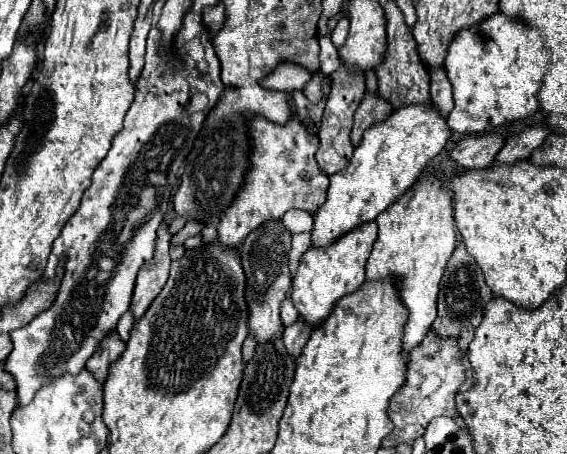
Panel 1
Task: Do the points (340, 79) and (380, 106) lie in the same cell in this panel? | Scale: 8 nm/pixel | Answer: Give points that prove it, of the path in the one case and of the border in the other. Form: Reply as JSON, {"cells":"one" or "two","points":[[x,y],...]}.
{"cells":"two","points":[[354,147],[350,139],[351,130],[354,124],[354,115],[366,92]]}

